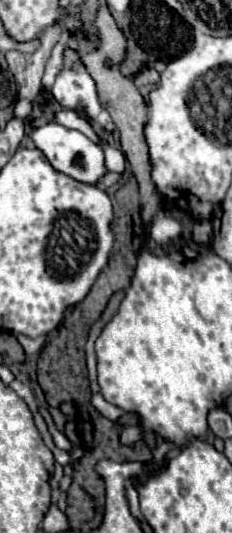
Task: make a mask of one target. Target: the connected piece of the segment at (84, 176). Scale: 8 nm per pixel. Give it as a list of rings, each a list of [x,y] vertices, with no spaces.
[[[47,123],[47,125],[39,127],[39,129],[35,129],[35,131],[31,133],[31,139],[33,139],[35,147],[45,153],[45,157],[49,159],[49,163],[51,163],[57,171],[61,171],[61,173],[65,173],[65,175],[69,175],[69,177],[73,177],[73,179],[77,179],[77,181],[81,181],[81,183],[91,183],[91,185],[95,185],[95,183],[99,181],[99,177],[103,177],[103,175],[107,173],[107,171],[105,171],[105,163],[103,163],[105,159],[103,159],[101,147],[95,145],[93,141],[89,141],[89,139],[87,139],[83,133],[79,133],[79,131],[67,129],[67,127],[57,125],[57,123]]]

